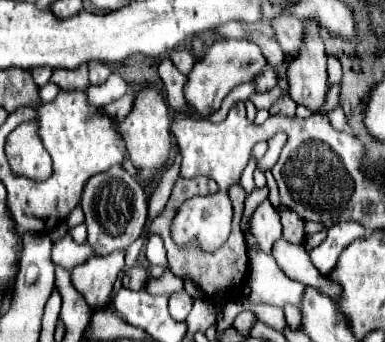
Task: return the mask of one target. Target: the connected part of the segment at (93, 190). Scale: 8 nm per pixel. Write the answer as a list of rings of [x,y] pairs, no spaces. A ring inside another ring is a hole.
[[[113,165],[107,171],[93,175],[83,187],[79,207],[85,213],[87,243],[93,247],[95,255],[125,251],[143,233],[147,221],[147,193],[121,165]]]

